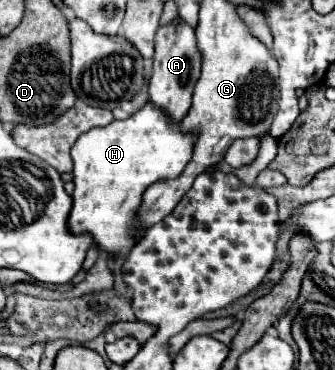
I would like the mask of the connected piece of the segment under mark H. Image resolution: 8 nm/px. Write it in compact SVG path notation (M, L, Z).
M147 102L137 114L125 120L113 120L109 126L85 132L73 146L73 208L69 212L69 232L89 234L93 244L117 256L121 250L131 250L143 236L137 212L143 202L143 192L159 182L181 174L191 160L193 134L183 134L179 124L171 124L167 114Z

